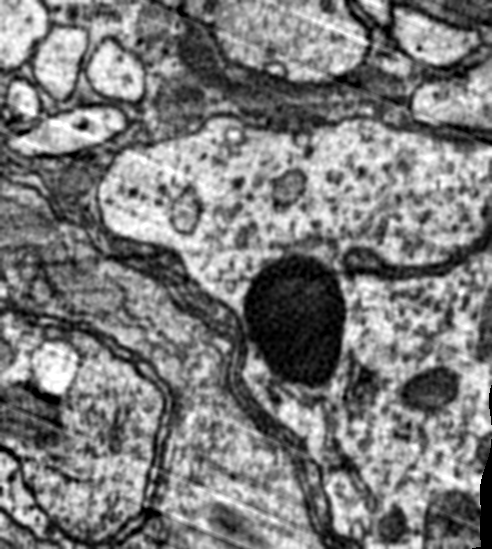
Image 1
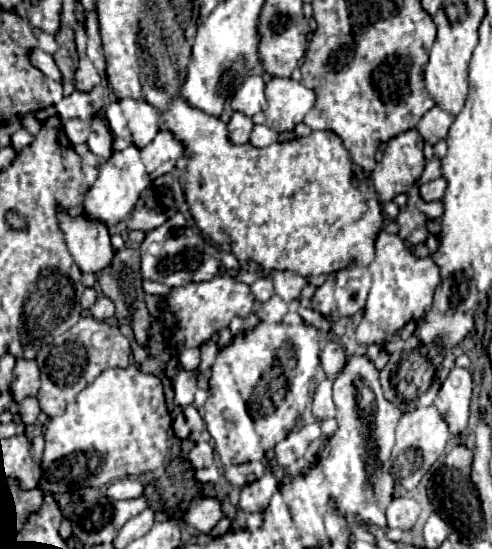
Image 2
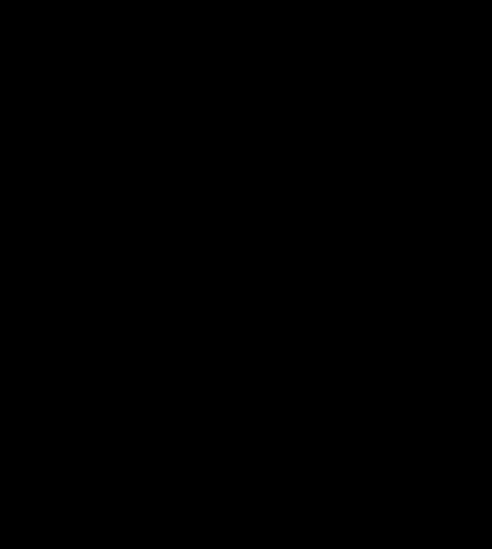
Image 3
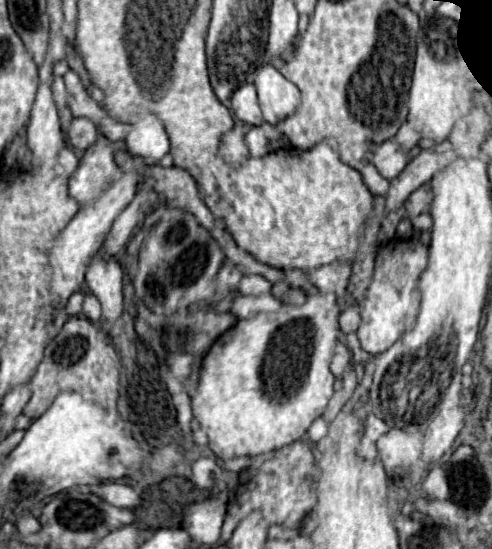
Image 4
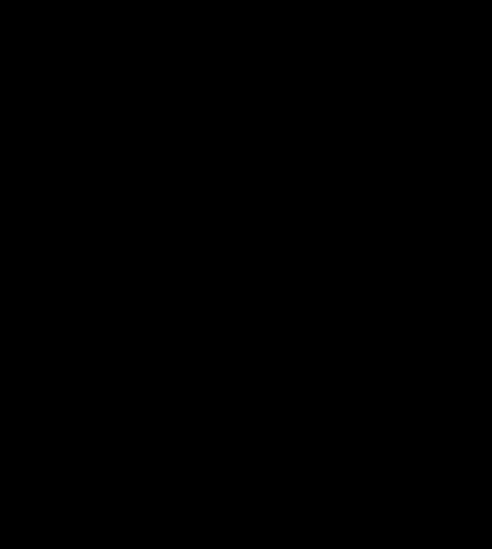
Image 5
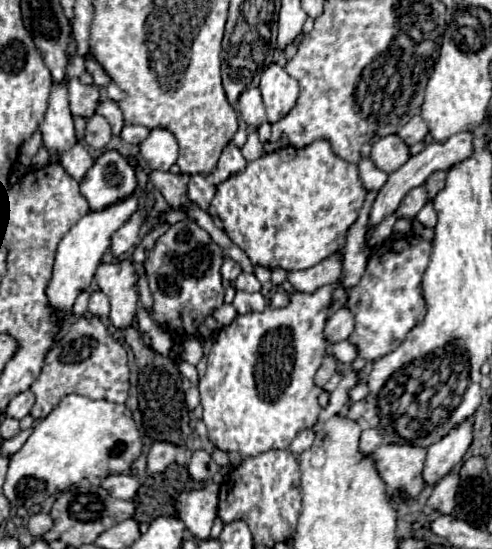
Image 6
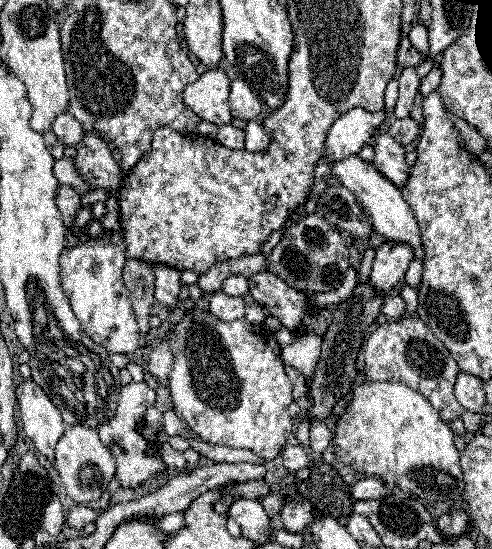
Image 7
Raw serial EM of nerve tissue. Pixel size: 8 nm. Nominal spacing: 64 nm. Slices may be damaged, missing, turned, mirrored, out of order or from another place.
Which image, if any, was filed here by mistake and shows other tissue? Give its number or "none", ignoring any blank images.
1

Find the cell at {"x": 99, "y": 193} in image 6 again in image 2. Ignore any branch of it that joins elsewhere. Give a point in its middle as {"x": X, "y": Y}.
{"x": 101, "y": 139}

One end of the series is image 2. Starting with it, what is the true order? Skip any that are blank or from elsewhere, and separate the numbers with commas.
2, 7, 4, 6

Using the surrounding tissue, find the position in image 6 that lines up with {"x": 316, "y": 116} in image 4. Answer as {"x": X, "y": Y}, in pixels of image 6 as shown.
{"x": 317, "y": 112}

